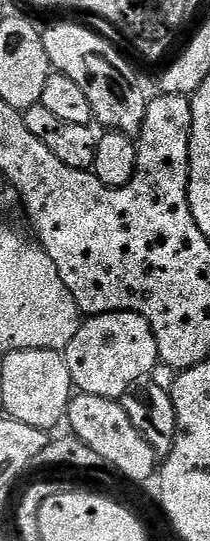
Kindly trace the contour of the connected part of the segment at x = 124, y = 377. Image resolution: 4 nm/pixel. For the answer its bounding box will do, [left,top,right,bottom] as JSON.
[63,310,159,400]

